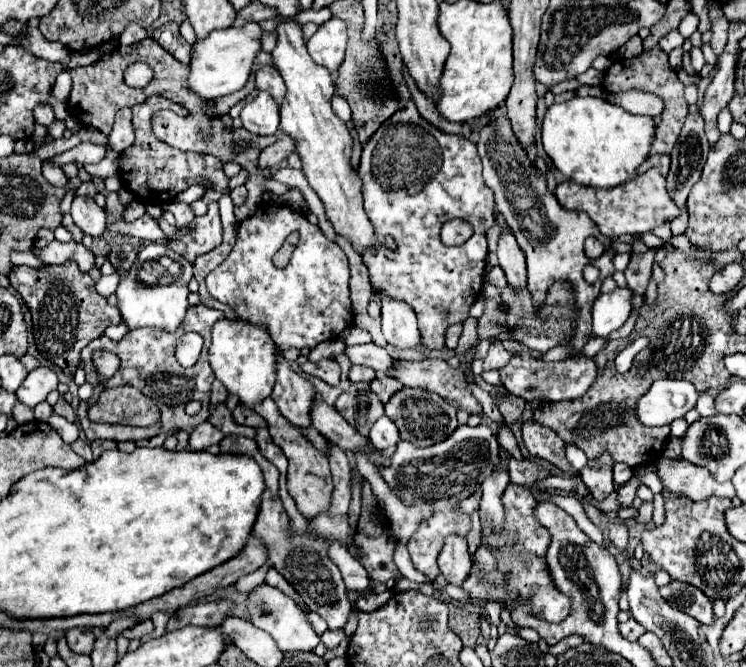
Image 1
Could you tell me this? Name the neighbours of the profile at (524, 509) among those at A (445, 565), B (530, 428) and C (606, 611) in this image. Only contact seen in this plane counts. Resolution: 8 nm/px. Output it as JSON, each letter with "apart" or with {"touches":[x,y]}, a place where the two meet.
{"A":{"touches":[468,573]},"B":"apart","C":{"touches":[550,576]}}

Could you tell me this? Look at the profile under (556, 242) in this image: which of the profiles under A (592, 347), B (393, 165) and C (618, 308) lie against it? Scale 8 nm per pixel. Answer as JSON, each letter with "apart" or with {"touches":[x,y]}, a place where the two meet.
{"A":{"touches":[582,347]},"B":{"touches":[482,175]},"C":{"touches":[591,314]}}

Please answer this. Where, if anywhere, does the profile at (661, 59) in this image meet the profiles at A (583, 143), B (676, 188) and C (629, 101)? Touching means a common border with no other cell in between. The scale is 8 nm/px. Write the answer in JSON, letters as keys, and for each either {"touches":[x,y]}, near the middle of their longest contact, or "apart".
{"A":{"touches":[653,140]},"B":{"touches":[679,133]},"C":{"touches":[643,91]}}

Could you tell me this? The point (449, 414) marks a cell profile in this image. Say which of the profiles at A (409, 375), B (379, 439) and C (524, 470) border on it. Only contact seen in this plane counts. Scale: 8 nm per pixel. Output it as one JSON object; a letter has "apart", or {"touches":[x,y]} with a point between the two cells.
{"A":{"touches":[426,391]},"B":{"touches":[395,425]},"C":"apart"}

